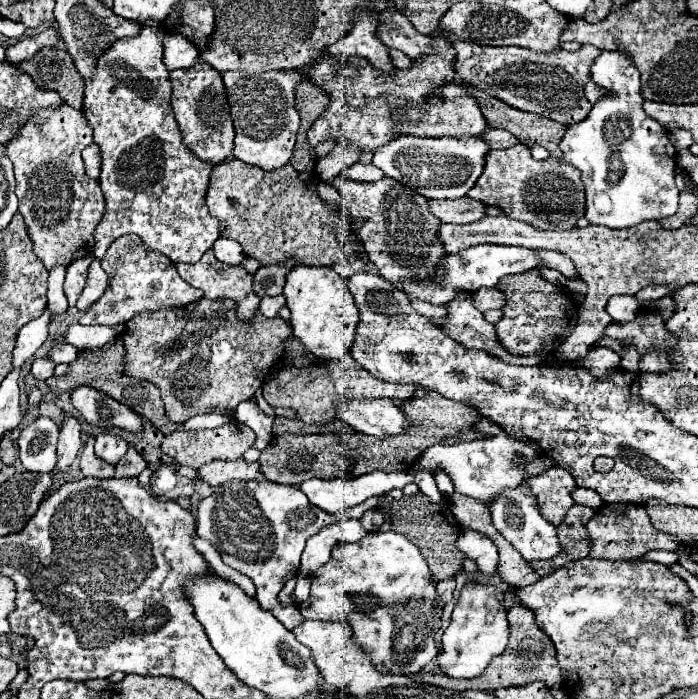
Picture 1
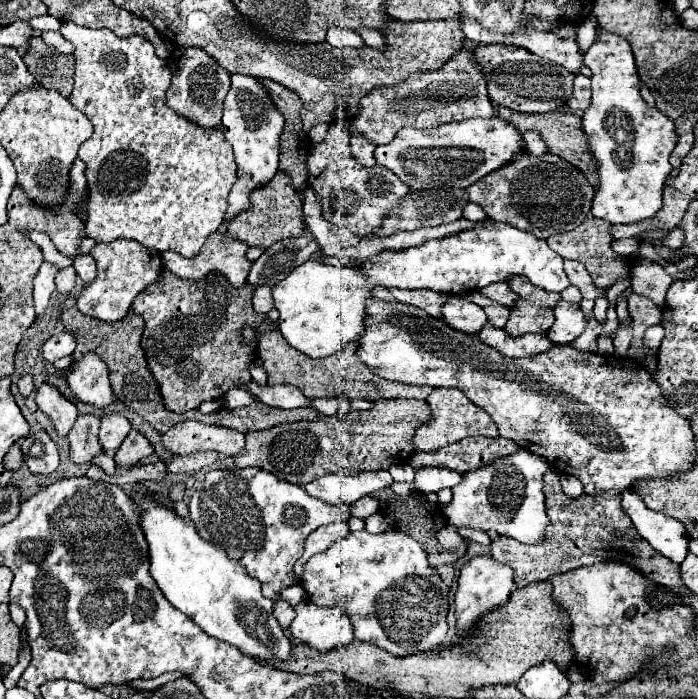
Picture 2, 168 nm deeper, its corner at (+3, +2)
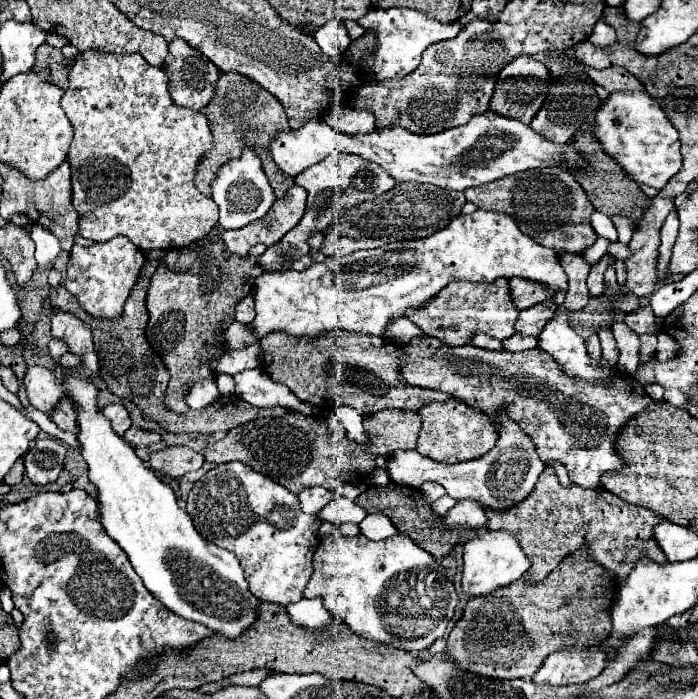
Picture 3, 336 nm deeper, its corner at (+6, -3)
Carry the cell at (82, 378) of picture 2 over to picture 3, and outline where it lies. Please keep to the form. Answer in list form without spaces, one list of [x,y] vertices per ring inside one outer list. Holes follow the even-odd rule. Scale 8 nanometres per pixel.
[[[50,309],[52,313],[52,337],[60,337],[70,345],[70,351],[82,357],[82,367],[86,373],[96,375],[98,373],[98,357],[94,353],[92,333],[72,313],[64,313],[60,309]]]

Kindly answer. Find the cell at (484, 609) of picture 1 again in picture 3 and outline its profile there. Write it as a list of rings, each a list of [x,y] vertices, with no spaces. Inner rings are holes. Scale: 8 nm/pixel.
[[[482,527],[482,531],[466,541],[464,545],[464,571],[462,571],[462,589],[464,593],[476,597],[482,593],[492,593],[494,589],[500,589],[504,585],[510,585],[512,581],[520,579],[530,569],[530,559],[520,547],[520,541],[514,533],[508,533],[506,529],[488,529]]]

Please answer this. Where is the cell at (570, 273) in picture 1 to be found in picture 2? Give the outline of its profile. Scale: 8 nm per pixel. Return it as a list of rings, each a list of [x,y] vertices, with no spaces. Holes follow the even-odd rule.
[[[565,260],[565,274],[567,274],[567,278],[571,280],[571,284],[581,290],[583,298],[593,300],[593,298],[601,296],[601,292],[597,292],[595,284],[593,284],[589,272],[587,272],[585,266],[581,266],[577,260]]]

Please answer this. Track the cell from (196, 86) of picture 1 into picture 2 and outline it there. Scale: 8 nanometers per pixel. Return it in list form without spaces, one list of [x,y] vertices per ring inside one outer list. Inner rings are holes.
[[[175,48],[175,52],[167,58],[167,66],[173,72],[171,86],[167,90],[167,106],[201,128],[221,128],[223,100],[231,86],[229,72],[201,48]]]

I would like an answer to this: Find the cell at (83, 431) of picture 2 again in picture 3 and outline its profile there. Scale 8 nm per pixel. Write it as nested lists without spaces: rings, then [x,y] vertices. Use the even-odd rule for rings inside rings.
[[[60,401],[52,413],[50,413],[50,419],[62,429],[62,431],[70,431],[74,433],[74,409],[70,409],[70,401]]]

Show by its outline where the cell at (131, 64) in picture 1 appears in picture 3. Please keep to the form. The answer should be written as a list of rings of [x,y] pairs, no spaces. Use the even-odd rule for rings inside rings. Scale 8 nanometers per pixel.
[[[86,51],[86,53],[82,53],[82,59],[76,59],[68,79],[70,79],[70,85],[62,97],[62,109],[74,129],[74,139],[68,149],[68,163],[72,169],[72,205],[80,215],[78,233],[84,239],[92,239],[98,243],[110,241],[116,235],[126,235],[126,237],[130,237],[130,241],[134,241],[134,245],[138,245],[138,249],[164,249],[164,251],[184,249],[190,243],[202,239],[214,227],[214,223],[218,223],[218,205],[210,197],[204,197],[202,193],[198,193],[198,189],[194,187],[194,173],[196,173],[198,161],[212,147],[212,133],[210,133],[204,113],[174,105],[174,101],[166,89],[166,85],[168,85],[166,73],[160,67],[146,65],[146,61],[142,61],[142,57],[138,53],[136,55],[106,55],[106,53]]]

